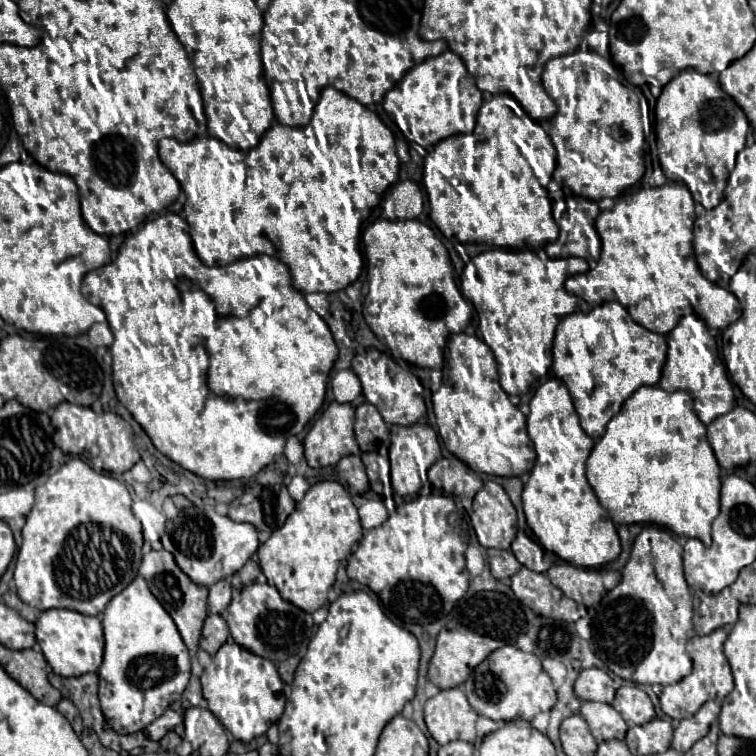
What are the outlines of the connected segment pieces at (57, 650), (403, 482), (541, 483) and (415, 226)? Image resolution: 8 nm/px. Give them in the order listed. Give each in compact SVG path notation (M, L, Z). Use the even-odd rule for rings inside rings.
M48 609L36 621L36 639L54 673L62 677L96 673L102 665L104 635L98 617L88 617L70 609Z
M416 423L416 425L392 425L390 427L390 475L392 475L392 489L406 497L406 495L417 494L421 487L422 481L420 471L429 470L429 468L442 457L440 453L440 443L436 431L426 425L426 423Z
M550 379L536 389L530 401L528 435L536 449L536 465L530 471L528 483L524 485L522 505L524 505L526 521L530 529L534 531L536 539L540 541L540 545L576 567L600 567L614 561L620 555L620 539L618 539L616 527L612 519L608 517L606 509L598 503L594 489L586 481L586 459L592 451L594 441L580 427L580 419L574 409L572 397L560 379Z
M380 219L364 231L362 239L368 257L369 292L362 308L366 323L394 358L404 359L416 367L442 369L444 345L448 335L464 331L472 317L470 303L462 297L462 293L454 283L454 271L444 243L436 237L436 233L428 225L424 225L418 219L412 221Z

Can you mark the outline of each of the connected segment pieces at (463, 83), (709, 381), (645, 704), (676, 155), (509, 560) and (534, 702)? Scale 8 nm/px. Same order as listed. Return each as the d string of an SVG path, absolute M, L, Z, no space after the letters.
M444 51L442 55L430 57L424 63L412 67L404 75L404 79L398 81L392 91L386 93L384 109L394 117L396 125L408 141L430 149L432 145L450 135L472 133L476 125L478 107L482 102L483 94L476 86L474 77L466 71L464 61L456 53Z
M686 315L680 319L678 327L670 331L667 337L666 365L662 369L659 386L668 392L674 389L688 391L700 407L694 407L696 415L704 425L714 421L718 415L724 415L734 407L734 391L726 375L726 367L716 353L716 341L708 333L706 323L698 315Z
M624 685L616 691L612 707L624 717L628 725L642 725L654 719L654 705L646 691L634 685Z
M684 69L680 71L664 89L662 95L656 101L654 109L653 132L656 136L658 155L660 155L660 165L664 175L670 181L684 183L694 201L704 205L704 209L714 209L722 197L724 197L724 187L730 171L734 169L736 155L738 151L744 149L746 145L746 135L748 135L748 119L744 111L736 105L736 101L726 95L720 87L717 74L704 74L694 71L694 69Z
M488 549L488 565L492 575L500 581L510 579L520 569L520 563L512 555L512 551L502 551L502 549Z
M504 645L492 651L464 683L464 693L472 709L492 721L512 721L514 717L532 721L538 713L550 711L556 703L556 689L552 679L542 669L536 655L524 653L514 645Z

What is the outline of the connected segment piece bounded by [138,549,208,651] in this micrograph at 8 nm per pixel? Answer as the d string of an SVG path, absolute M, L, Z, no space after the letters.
M150 551L144 555L142 565L140 565L140 575L146 579L152 595L162 603L162 607L170 613L174 619L186 647L190 651L198 649L198 641L202 635L202 625L208 615L208 589L202 585L196 585L176 563L174 557L168 551Z

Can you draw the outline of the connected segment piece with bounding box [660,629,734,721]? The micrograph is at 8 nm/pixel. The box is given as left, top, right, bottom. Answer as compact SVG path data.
M716 629L710 635L704 637L692 637L686 650L692 657L694 669L688 677L680 679L678 683L666 685L660 693L660 709L672 717L672 719L686 719L690 715L694 715L698 711L698 707L702 707L702 703L706 701L722 701L732 689L734 689L734 679L732 679L732 671L730 665L722 653L722 645L726 641L726 631L724 629Z

